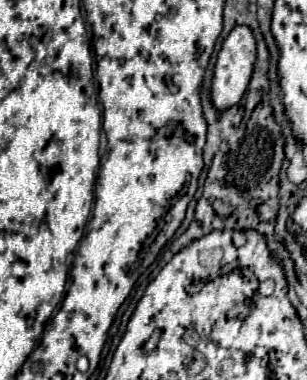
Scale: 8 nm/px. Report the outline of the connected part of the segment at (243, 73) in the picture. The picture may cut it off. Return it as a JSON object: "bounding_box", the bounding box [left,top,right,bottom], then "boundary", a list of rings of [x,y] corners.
{"bounding_box":[212,25,256,109],"boundary":[[[238,25],[230,31],[226,41],[222,43],[222,49],[218,53],[218,61],[214,67],[212,101],[214,105],[218,105],[218,109],[228,109],[230,105],[236,105],[242,99],[242,95],[248,89],[254,63],[256,63],[256,41],[254,41],[252,29],[248,25]]]}

